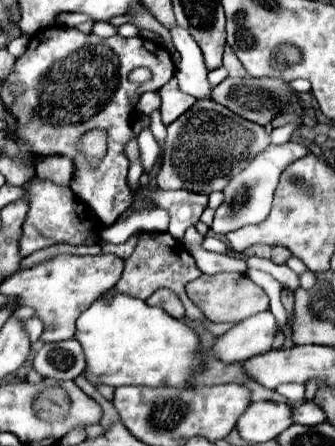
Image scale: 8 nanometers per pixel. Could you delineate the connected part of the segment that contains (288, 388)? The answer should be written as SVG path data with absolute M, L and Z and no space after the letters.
M283 383L277 387L277 393L287 401L305 401L305 385L301 383Z

